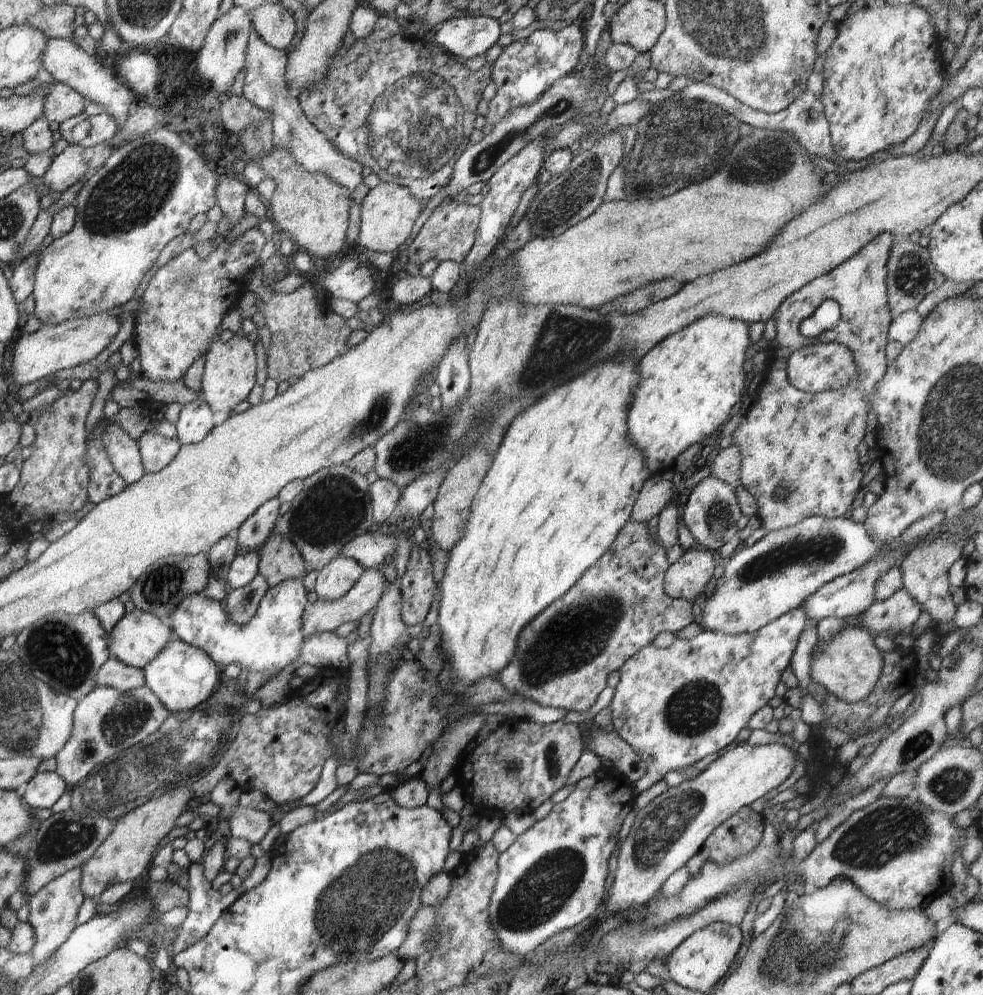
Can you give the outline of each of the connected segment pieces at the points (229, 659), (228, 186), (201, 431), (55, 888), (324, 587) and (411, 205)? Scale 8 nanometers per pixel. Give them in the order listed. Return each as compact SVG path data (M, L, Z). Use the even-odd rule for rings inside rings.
M286 579L269 587L259 602L256 614L239 627L230 619L220 601L203 597L201 593L189 594L166 620L174 637L190 646L203 650L220 666L221 671L228 664L240 664L249 672L279 670L292 664L299 657L303 643L301 616L306 610L307 591L303 579Z
M218 175L215 186L217 206L230 218L231 227L240 221L245 213L245 196L250 186L230 175Z
M202 398L185 404L175 423L178 442L181 445L202 442L202 439L206 438L215 427L212 416L214 416L213 410Z
M81 867L62 873L62 876L43 886L34 896L28 897L26 903L30 913L27 923L32 927L35 936L35 943L31 950L34 969L53 957L57 948L67 941L70 933L77 927L76 918L84 899L85 896L81 891Z
M350 557L333 558L319 570L315 591L320 600L343 597L356 584L365 568Z
M396 182L379 183L375 188L369 190L359 206L361 223L358 244L367 250L374 250L374 252L397 251L412 234L412 226L414 226L414 222L420 216L423 208L424 203L416 200L410 189Z

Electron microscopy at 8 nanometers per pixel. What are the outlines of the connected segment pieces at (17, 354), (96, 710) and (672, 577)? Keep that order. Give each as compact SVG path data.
M112 312L92 315L83 319L70 319L57 325L42 325L33 333L23 333L16 341L8 376L16 386L26 386L50 374L72 368L96 358L113 341L120 325Z
M146 686L129 691L98 687L78 701L73 712L71 737L55 756L55 771L72 787L101 762L147 740L170 715L171 712Z
M694 547L669 565L664 575L664 588L673 599L701 602L704 588L710 584L716 568L714 554L708 549Z

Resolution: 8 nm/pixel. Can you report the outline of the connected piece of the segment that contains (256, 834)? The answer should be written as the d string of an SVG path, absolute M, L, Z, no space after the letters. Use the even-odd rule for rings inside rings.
M238 806L229 822L231 836L258 844L273 826L272 817L267 812Z

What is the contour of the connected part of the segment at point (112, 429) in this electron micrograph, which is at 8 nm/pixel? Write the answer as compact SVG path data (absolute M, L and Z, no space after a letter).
M100 418L95 426L89 429L87 440L88 436L103 445L116 472L127 485L138 482L138 479L146 474L137 439L132 439L114 420Z

